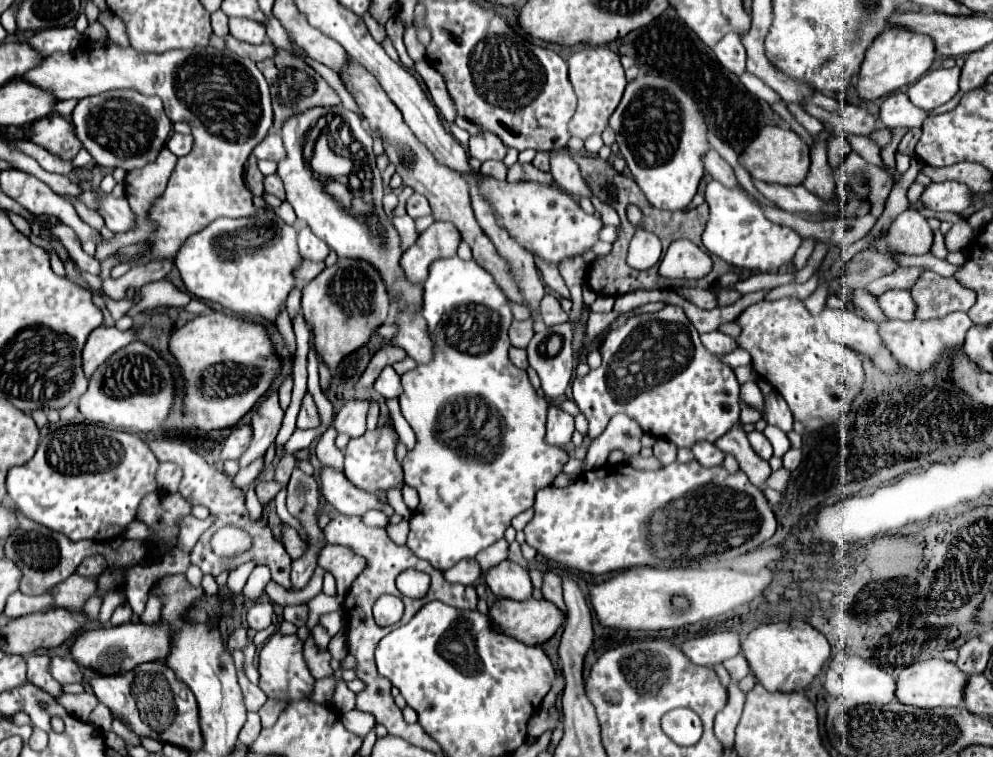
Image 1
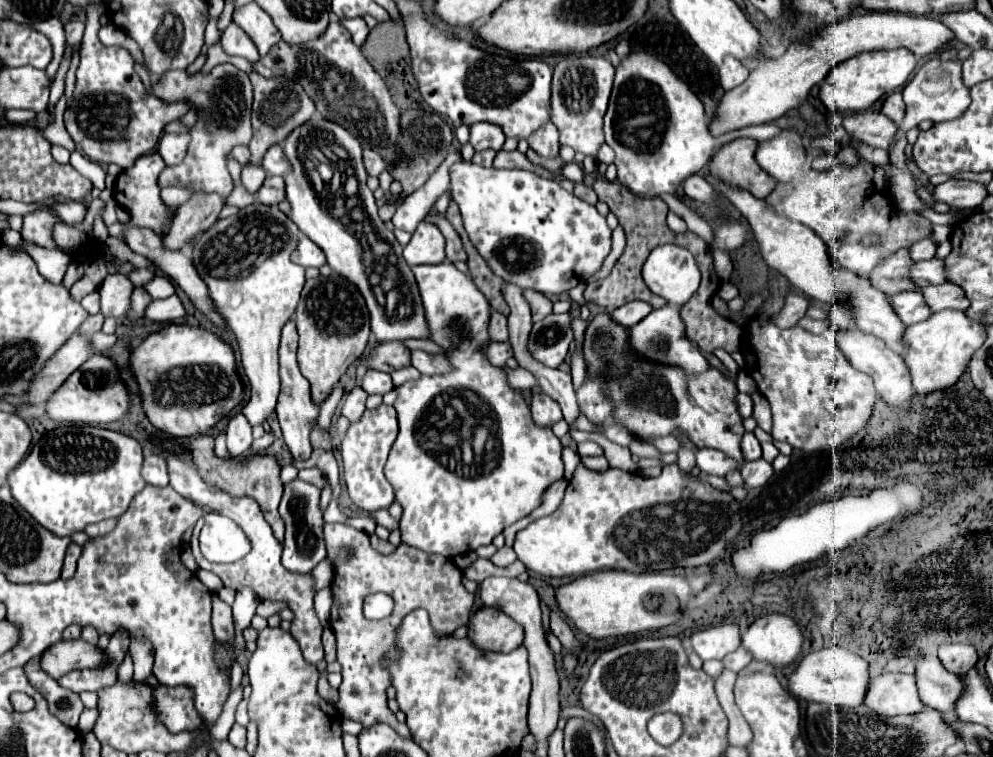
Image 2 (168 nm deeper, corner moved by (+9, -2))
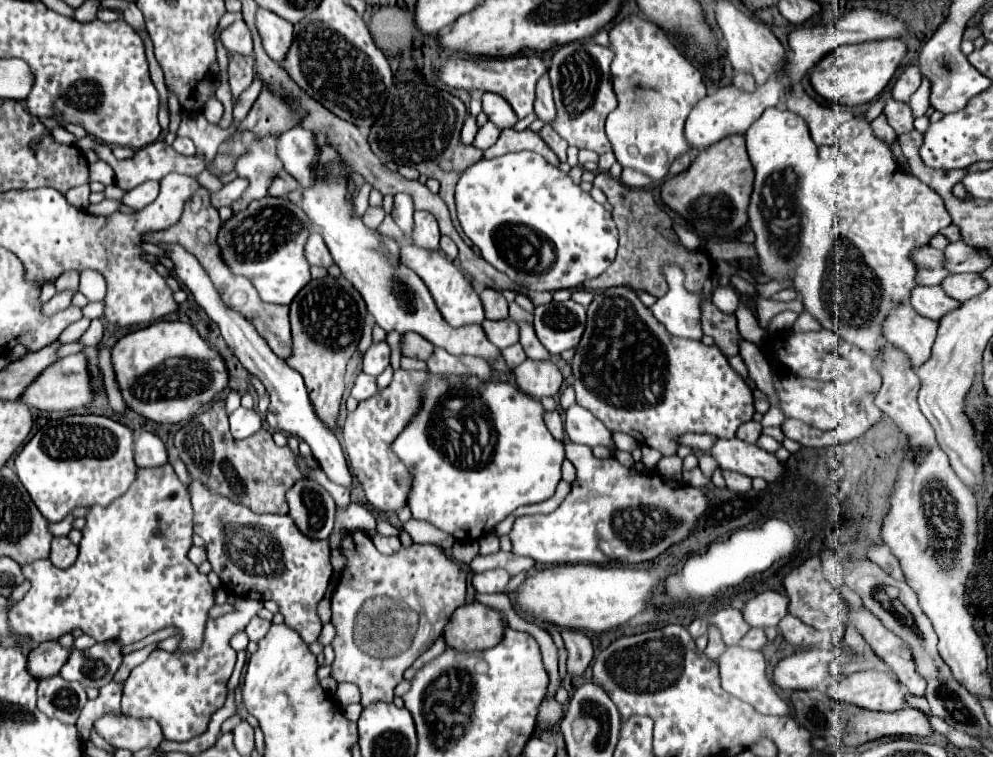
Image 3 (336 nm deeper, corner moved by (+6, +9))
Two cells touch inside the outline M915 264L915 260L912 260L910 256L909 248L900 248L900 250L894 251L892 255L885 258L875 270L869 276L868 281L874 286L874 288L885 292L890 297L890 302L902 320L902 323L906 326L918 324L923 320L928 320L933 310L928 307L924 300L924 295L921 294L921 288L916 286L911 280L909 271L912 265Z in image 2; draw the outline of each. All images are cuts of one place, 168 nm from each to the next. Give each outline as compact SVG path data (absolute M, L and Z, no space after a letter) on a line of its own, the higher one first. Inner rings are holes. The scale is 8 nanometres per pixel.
M900 248L885 258L869 276L868 281L874 288L892 297L899 292L921 291L911 280L909 271L915 260L910 256L909 248Z
M905 291L890 297L890 302L906 326L928 320L933 310L928 307L921 291Z

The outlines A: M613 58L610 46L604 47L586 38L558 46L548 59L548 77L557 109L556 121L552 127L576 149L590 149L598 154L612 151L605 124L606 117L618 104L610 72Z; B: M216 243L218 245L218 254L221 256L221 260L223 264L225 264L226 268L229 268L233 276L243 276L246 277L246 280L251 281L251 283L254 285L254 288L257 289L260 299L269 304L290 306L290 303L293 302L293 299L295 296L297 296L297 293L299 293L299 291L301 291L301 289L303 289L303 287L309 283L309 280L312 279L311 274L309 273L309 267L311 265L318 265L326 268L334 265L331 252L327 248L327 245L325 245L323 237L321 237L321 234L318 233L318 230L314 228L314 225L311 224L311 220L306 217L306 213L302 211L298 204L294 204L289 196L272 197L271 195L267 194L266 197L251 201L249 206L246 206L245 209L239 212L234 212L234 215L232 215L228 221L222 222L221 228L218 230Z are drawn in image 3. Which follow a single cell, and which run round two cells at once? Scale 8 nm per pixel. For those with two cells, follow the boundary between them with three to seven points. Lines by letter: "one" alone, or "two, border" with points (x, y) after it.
A: one
B: two, border (314, 228), (308, 235), (303, 248), (304, 257), (310, 265)

